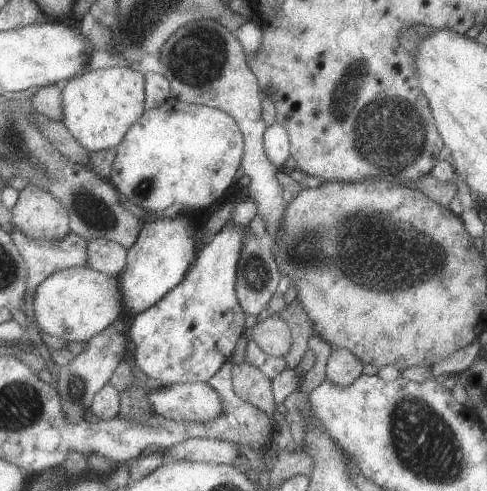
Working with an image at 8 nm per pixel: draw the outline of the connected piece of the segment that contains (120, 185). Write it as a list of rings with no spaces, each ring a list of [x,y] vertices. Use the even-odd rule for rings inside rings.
[[[172,97],[163,106],[146,110],[115,150],[117,161],[109,181],[128,200],[159,216],[174,212],[175,202],[185,202],[189,210],[217,202],[242,168],[245,144],[231,114]]]

